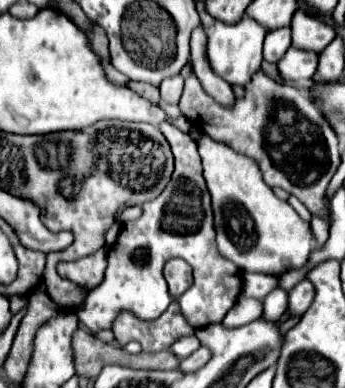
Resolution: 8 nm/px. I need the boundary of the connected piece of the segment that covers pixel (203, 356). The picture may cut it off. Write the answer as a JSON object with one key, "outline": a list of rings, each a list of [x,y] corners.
{"outline":[[[201,346],[197,352],[193,352],[191,356],[183,358],[183,360],[179,362],[179,370],[181,370],[181,372],[195,372],[195,370],[199,370],[203,364],[207,364],[207,360],[209,360],[209,352],[207,352],[207,348]]]}

